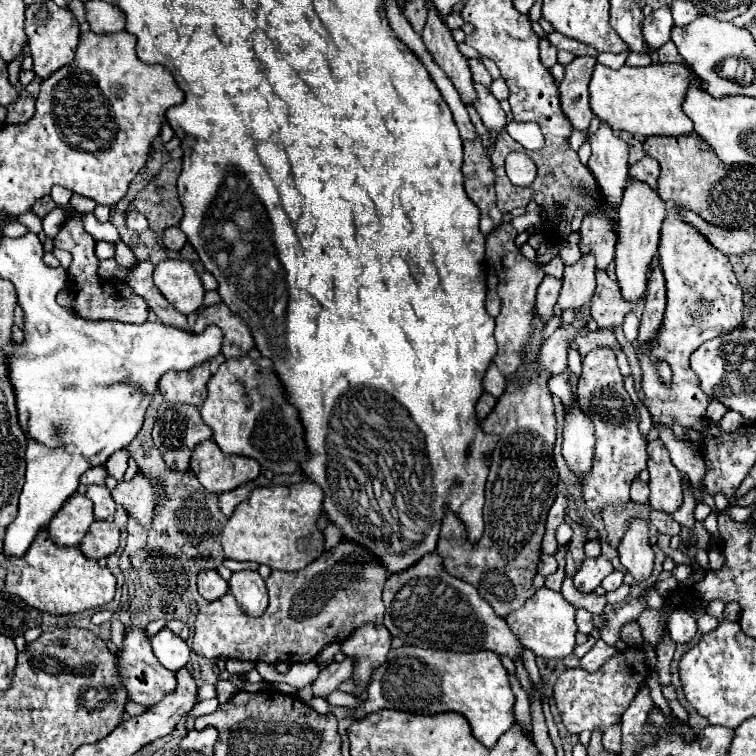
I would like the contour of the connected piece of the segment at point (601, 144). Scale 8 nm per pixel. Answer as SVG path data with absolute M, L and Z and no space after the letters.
M604 122L588 142L592 146L588 168L592 168L600 188L604 188L608 204L618 208L628 182L628 144Z

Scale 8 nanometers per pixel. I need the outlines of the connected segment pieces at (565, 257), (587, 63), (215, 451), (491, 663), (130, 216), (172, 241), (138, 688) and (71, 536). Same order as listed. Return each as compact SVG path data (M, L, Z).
M575 232L571 233L560 242L558 254L565 265L572 265L580 259L581 253L579 249L579 241L579 232Z
M582 56L576 58L566 66L566 76L560 84L560 102L562 110L572 122L574 128L588 130L588 124L592 120L590 110L590 96L588 96L588 84L592 78L592 70L596 66L594 56Z
M204 440L192 452L192 472L212 494L230 492L260 476L260 464L246 456L224 454L214 440Z
M402 646L402 648L392 648L388 652L388 660L372 672L372 678L368 682L368 698L366 704L360 708L362 716L370 712L380 712L386 708L396 708L396 710L406 710L406 712L416 712L416 714L438 714L438 712L460 712L466 716L466 720L472 726L474 736L488 748L496 744L496 740L510 730L514 722L514 694L508 684L508 672L500 662L500 656L490 650L480 650L480 652L448 652L448 650L434 650L434 648L416 648L416 646Z
M130 210L130 212L126 214L126 226L128 226L128 230L136 230L136 232L146 232L146 230L150 230L148 220L146 220L140 212L136 212L136 210Z
M172 226L168 230L164 230L164 246L168 250L182 250L182 246L186 244L186 236L178 226Z
M128 630L124 636L124 650L118 654L118 664L120 664L120 676L124 680L124 686L128 690L128 698L132 702L138 702L142 706L152 706L158 704L166 694L170 694L176 688L176 676L174 672L166 670L158 658L152 652L150 638L142 630Z
M84 494L72 496L68 504L60 510L60 516L52 520L48 526L50 538L56 546L78 546L84 534L88 532L90 524L94 522L94 510L92 500L88 500Z

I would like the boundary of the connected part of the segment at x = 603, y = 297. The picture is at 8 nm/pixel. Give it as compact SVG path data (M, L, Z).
M596 272L596 294L592 298L594 320L598 328L616 328L622 326L624 316L636 308L638 302L646 300L642 294L636 302L630 302L622 296L618 282L612 282L606 272Z

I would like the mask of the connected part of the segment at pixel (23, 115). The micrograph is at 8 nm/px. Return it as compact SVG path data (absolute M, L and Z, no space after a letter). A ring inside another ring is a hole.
M26 90L20 92L20 100L8 108L8 124L18 124L18 122L28 122L36 112L36 98L32 98Z

